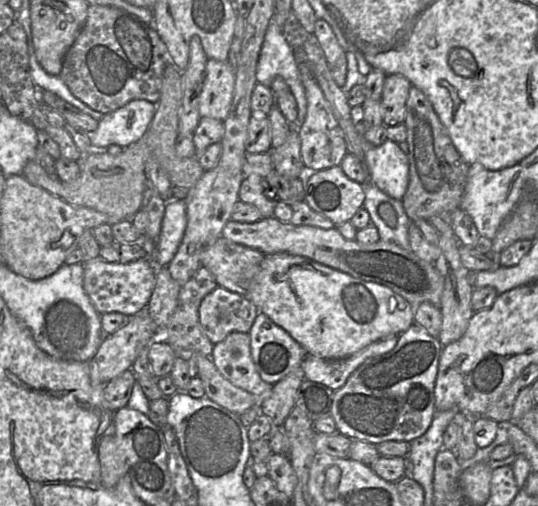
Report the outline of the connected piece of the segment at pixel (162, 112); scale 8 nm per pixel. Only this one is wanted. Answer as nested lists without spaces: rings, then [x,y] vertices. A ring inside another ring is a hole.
[[[169,62],[164,70],[161,96],[156,104],[155,115],[148,130],[140,140],[124,148],[124,151],[119,155],[109,154],[107,148],[94,149],[87,153],[80,162],[80,175],[73,182],[63,182],[56,176],[48,174],[36,160],[29,161],[25,165],[22,175],[31,184],[48,191],[69,204],[91,208],[107,214],[115,222],[130,219],[142,208],[143,192],[147,185],[145,161],[149,157],[159,161],[175,187],[190,189],[205,173],[198,157],[180,158],[175,152],[182,99],[182,72],[174,62]]]

